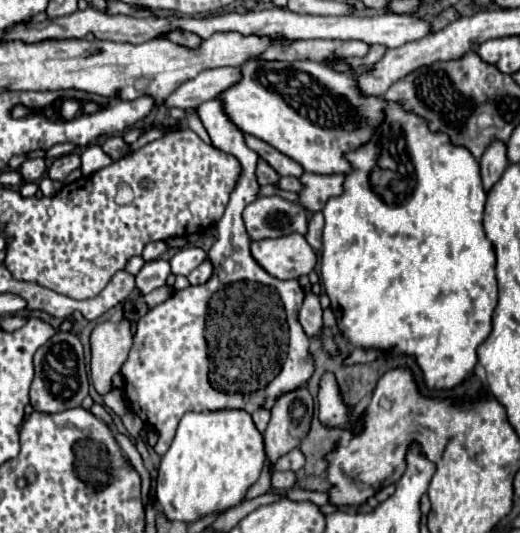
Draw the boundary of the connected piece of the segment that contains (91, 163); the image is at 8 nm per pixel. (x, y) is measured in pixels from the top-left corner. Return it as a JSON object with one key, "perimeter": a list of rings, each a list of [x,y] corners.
{"perimeter":[[[89,145],[81,153],[81,173],[83,173],[83,177],[87,177],[87,175],[111,165],[111,163],[113,163],[113,159],[109,155],[105,155],[99,145]]]}

